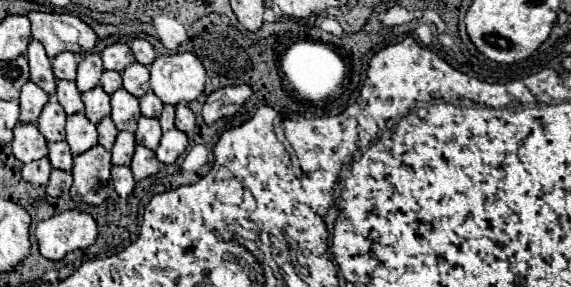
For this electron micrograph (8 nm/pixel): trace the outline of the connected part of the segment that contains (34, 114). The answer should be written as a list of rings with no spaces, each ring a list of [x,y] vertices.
[[[27,82],[23,88],[21,88],[21,100],[19,100],[19,106],[21,106],[21,122],[37,122],[43,106],[47,104],[49,100],[49,94],[39,88],[35,82]]]

